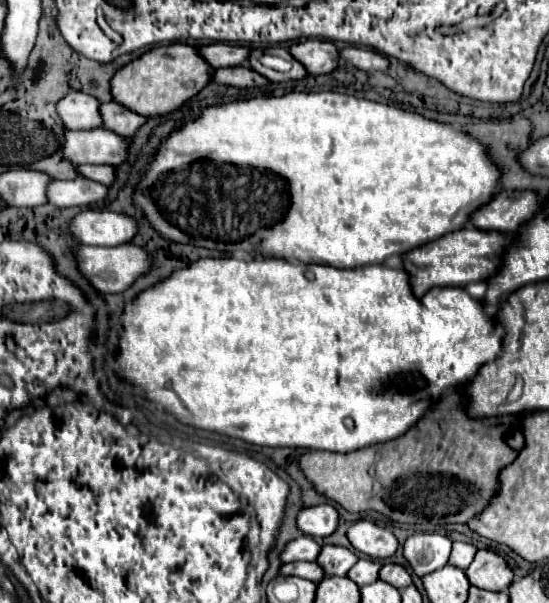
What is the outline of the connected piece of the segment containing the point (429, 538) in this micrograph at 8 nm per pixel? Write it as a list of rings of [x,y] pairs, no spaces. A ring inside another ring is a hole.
[[[415,533],[405,541],[403,555],[413,571],[423,577],[447,565],[451,555],[451,539],[439,533]]]

